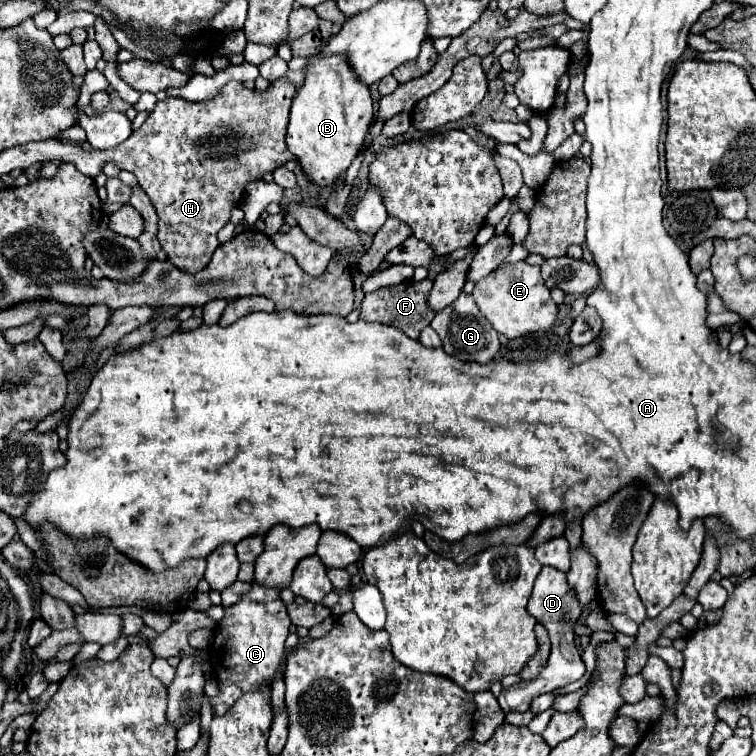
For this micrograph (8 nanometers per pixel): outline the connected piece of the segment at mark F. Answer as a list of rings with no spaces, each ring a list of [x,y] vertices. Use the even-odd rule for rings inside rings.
[[[431,279],[423,281],[403,281],[393,287],[381,287],[373,293],[367,293],[361,305],[361,319],[365,321],[377,321],[383,325],[393,325],[395,329],[403,331],[407,337],[417,339],[419,333],[433,321],[433,311],[427,307],[427,295],[433,287]]]

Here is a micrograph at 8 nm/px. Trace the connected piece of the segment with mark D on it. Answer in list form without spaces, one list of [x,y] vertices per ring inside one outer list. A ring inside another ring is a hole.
[[[543,567],[541,569],[541,573],[537,575],[535,585],[533,585],[533,593],[529,597],[527,611],[541,625],[545,625],[545,629],[549,631],[549,639],[551,639],[555,651],[551,651],[547,667],[539,673],[539,677],[531,679],[529,683],[519,683],[515,687],[509,687],[509,689],[501,691],[499,705],[501,705],[501,709],[505,713],[509,713],[509,711],[527,711],[531,699],[535,699],[537,695],[543,695],[543,693],[549,693],[549,691],[553,691],[557,687],[569,685],[569,683],[581,679],[583,673],[585,673],[585,665],[583,665],[581,655],[577,651],[575,633],[573,633],[573,627],[575,627],[577,619],[583,615],[583,607],[581,607],[581,603],[577,603],[577,595],[573,595],[573,589],[569,587],[567,577],[565,577],[563,571],[557,571],[555,567]],[[511,691],[515,691],[515,693],[511,693]],[[517,693],[521,693],[521,697],[517,697]]]

